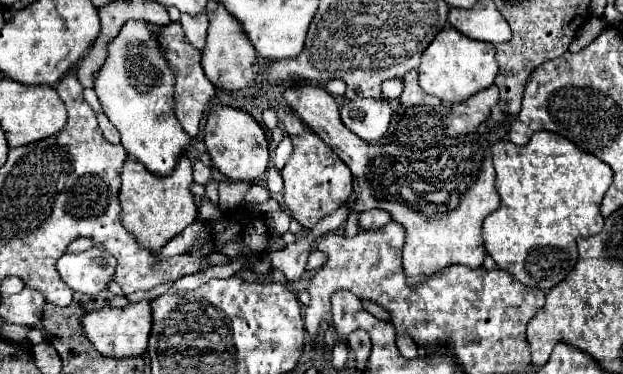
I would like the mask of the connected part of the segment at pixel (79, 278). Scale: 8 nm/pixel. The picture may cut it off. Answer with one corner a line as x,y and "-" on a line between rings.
93,246
79,254
63,254
57,262
57,272
75,292
99,294
113,280
115,264
113,256

